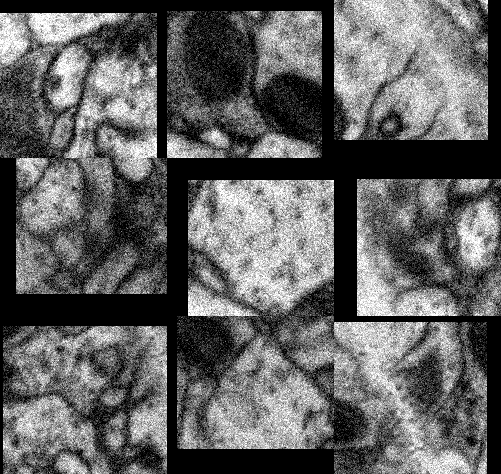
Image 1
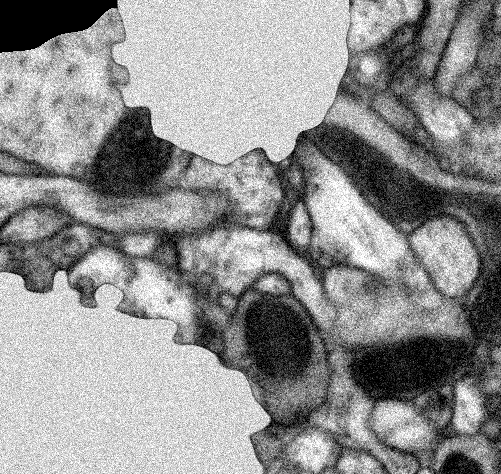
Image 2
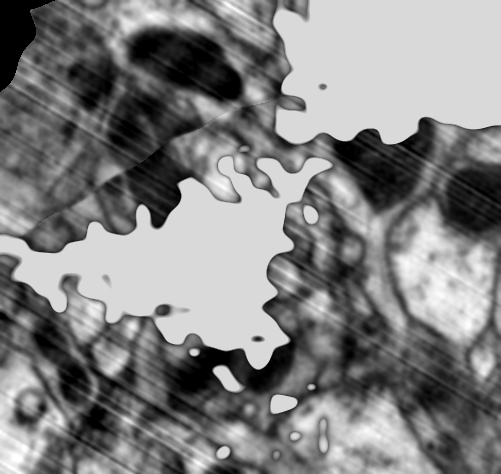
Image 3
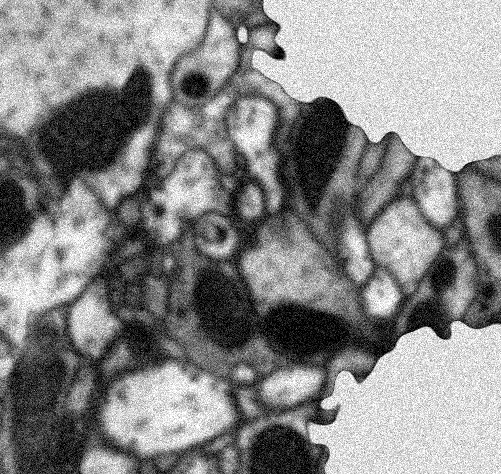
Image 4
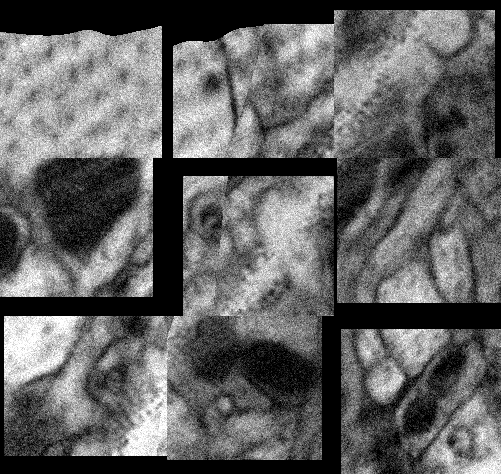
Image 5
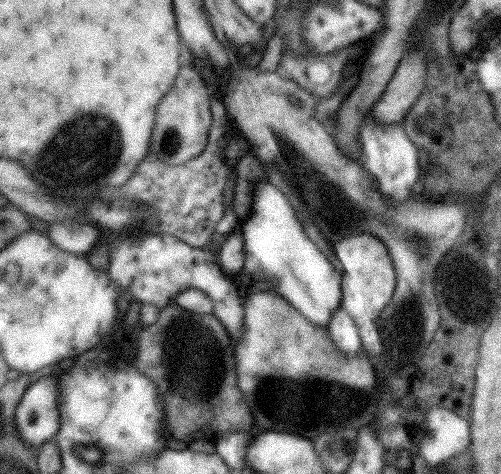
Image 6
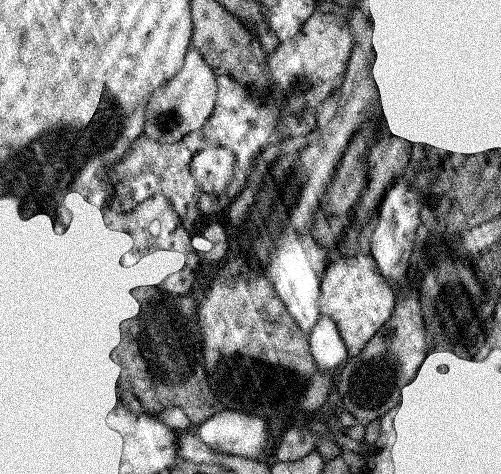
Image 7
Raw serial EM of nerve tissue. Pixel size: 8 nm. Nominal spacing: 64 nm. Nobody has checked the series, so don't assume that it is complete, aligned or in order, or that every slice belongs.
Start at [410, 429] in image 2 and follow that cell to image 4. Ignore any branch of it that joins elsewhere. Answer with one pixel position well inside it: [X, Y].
[279, 392]

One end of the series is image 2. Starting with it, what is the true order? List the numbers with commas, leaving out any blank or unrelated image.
2, 6, 1, 7, 4, 5, 3

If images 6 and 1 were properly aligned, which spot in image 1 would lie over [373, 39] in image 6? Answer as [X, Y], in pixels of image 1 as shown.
[133, 212]

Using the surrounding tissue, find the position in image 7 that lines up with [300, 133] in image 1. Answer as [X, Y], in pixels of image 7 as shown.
[255, 411]

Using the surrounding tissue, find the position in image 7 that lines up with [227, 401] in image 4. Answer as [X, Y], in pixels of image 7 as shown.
[161, 442]

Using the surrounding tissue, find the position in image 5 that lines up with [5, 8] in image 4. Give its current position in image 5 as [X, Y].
[33, 64]

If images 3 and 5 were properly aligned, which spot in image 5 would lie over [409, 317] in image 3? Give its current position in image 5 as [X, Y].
[62, 366]

